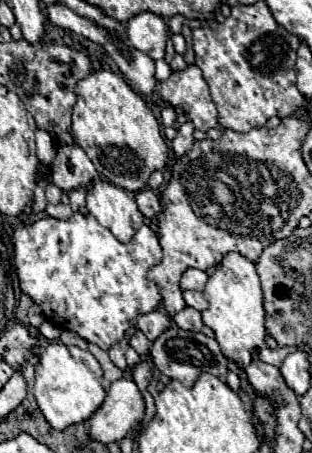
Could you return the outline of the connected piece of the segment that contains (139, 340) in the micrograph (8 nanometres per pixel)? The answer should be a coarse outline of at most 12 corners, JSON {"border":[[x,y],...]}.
{"border":[[140,330],[132,334],[130,346],[140,356],[150,350],[150,342]]}

